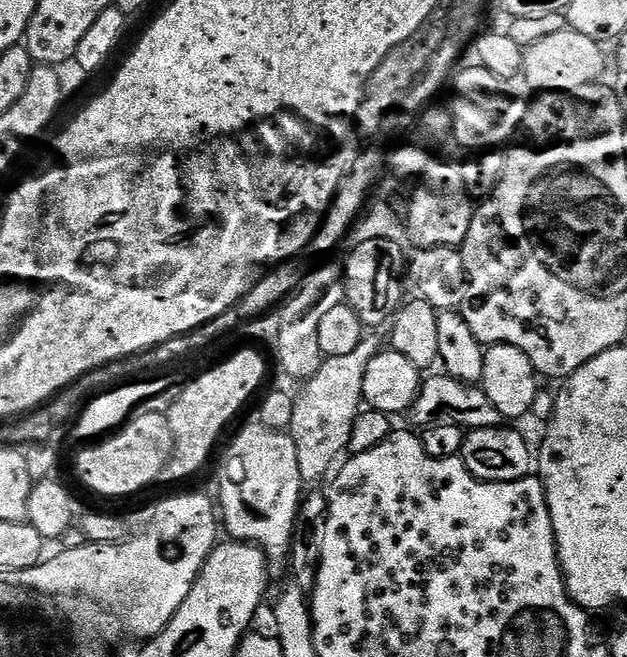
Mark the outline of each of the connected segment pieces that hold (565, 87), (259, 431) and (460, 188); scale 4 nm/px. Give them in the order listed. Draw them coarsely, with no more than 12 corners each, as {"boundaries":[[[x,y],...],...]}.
{"boundaries":[[[573,28],[524,48],[522,80],[573,92],[603,77],[605,45]],[[259,422],[232,440],[227,535],[285,571],[302,499],[298,450]],[[433,162],[406,208],[416,250],[459,248],[474,211],[460,164]]]}

